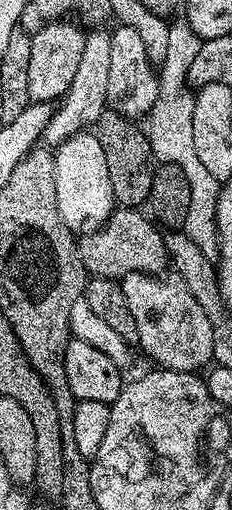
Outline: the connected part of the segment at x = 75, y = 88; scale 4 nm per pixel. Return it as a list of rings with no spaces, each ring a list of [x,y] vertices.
[[[97,26],[85,37],[83,58],[79,58],[79,66],[75,69],[75,82],[71,82],[65,95],[56,105],[49,125],[43,133],[46,145],[56,146],[71,138],[77,132],[92,129],[97,119],[107,110],[107,81],[109,64],[111,63],[111,31],[108,27]]]

